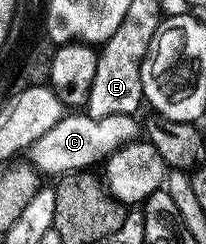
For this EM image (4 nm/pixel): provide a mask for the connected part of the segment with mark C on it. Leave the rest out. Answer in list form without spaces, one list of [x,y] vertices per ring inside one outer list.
[[[73,112],[48,130],[30,148],[31,166],[41,174],[59,177],[74,171],[87,170],[92,164],[99,164],[112,155],[118,148],[133,142],[140,133],[139,120],[128,114],[114,114],[112,117],[95,119],[87,113]]]

